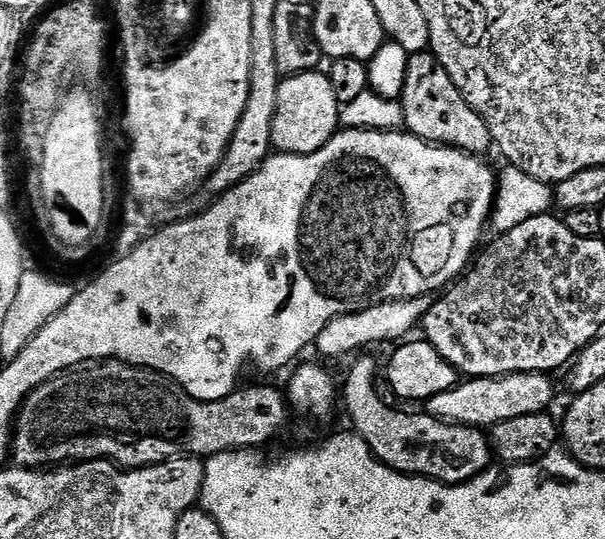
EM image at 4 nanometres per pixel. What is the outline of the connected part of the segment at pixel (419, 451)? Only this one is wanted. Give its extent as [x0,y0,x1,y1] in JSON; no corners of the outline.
[344,359,492,483]

